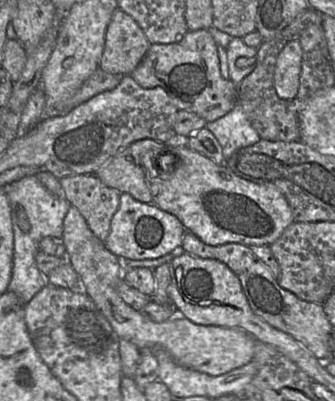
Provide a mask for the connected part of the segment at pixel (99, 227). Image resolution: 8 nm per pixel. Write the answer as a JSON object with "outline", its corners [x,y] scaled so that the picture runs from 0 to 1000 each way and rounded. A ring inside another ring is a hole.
{"outline":[[[284,434],[209,436],[176,451],[194,476],[194,496],[236,524],[281,586],[313,603],[334,544],[355,519],[358,479],[313,461]]]}

